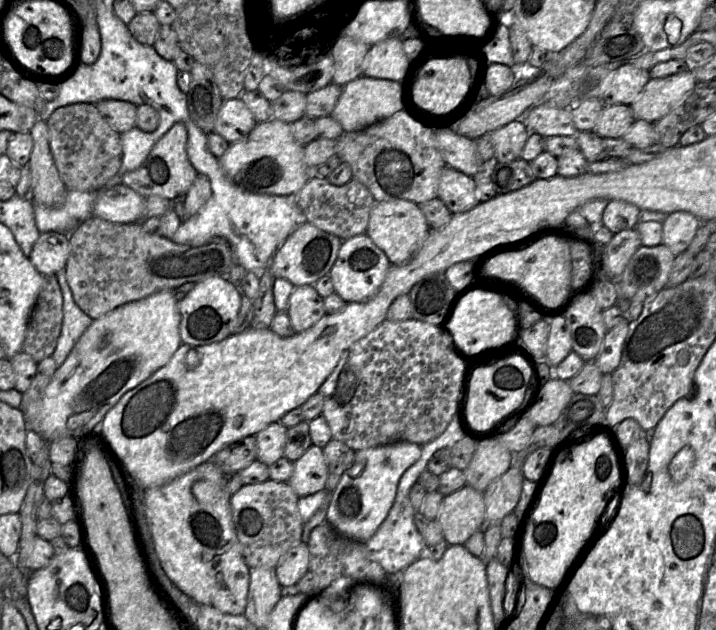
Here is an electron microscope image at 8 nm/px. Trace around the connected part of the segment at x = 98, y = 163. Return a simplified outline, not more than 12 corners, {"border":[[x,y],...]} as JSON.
{"border":[[95,104],[46,122],[68,191],[101,190],[119,171],[120,134]]}

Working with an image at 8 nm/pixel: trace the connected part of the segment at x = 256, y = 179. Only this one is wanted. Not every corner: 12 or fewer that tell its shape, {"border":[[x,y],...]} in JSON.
{"border":[[259,122],[219,158],[253,194],[296,195],[311,177],[291,124]]}

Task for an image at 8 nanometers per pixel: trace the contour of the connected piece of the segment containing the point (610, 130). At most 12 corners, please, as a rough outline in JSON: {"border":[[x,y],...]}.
{"border":[[630,105],[604,106],[593,131],[622,138],[634,121]]}

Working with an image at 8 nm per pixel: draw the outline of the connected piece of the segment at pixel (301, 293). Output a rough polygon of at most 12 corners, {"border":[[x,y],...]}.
{"border":[[314,285],[294,287],[286,310],[295,333],[326,313]]}

